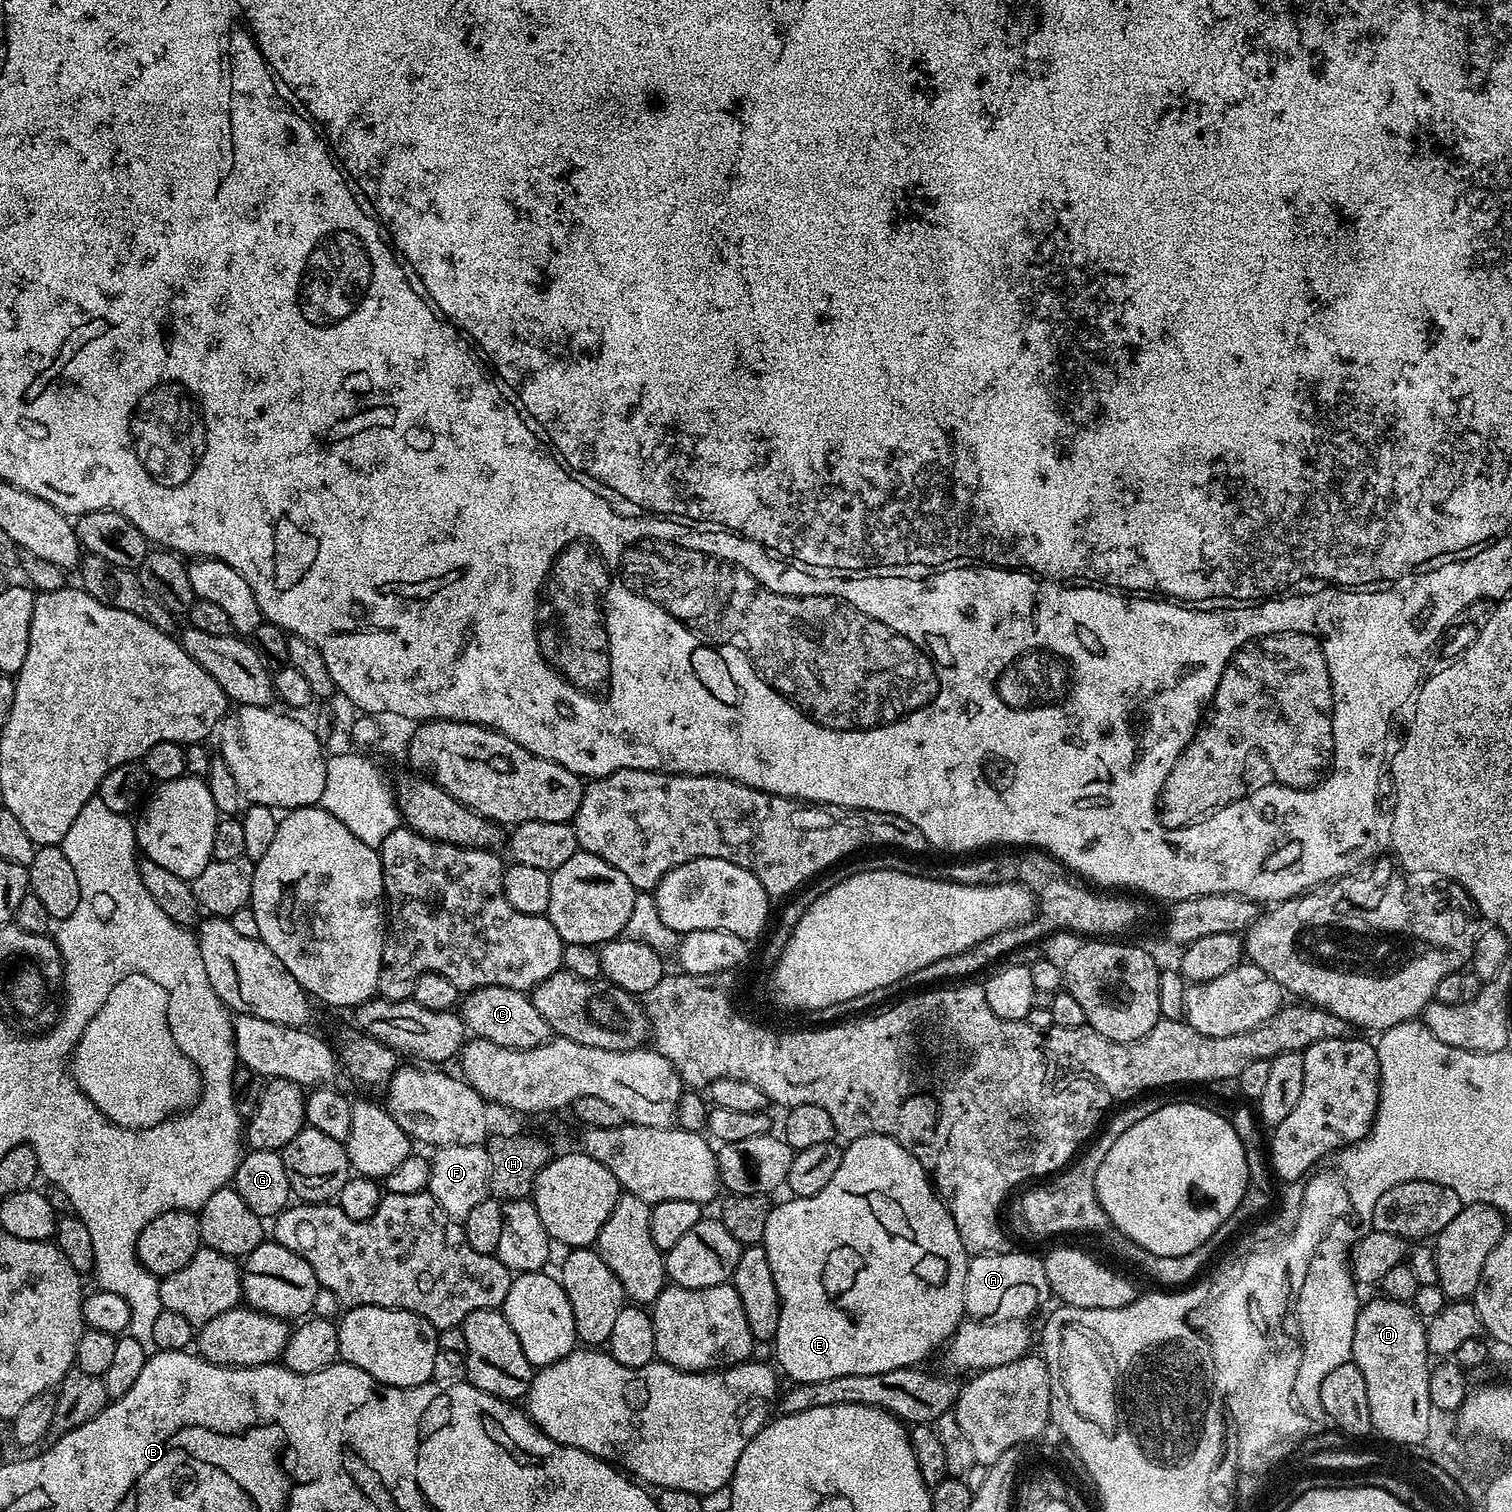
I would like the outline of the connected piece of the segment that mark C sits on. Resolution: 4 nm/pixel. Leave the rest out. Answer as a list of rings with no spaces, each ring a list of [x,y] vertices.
[[[486,986],[474,988],[467,993],[468,996],[459,1001],[458,1015],[464,1020],[465,1025],[475,1037],[489,1040],[498,1046],[507,1048],[533,1048],[539,1044],[548,1043],[553,1035],[553,1030],[534,1010],[534,1002],[531,995],[519,992],[513,988],[502,986]]]

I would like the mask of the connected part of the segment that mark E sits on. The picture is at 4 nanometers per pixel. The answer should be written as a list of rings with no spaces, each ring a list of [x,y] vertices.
[[[863,1136],[847,1141],[842,1154],[842,1166],[830,1178],[829,1184],[813,1196],[788,1198],[785,1204],[771,1209],[766,1218],[766,1230],[762,1247],[770,1258],[770,1274],[774,1274],[774,1286],[778,1286],[780,1317],[774,1341],[774,1360],[779,1371],[796,1384],[818,1383],[840,1378],[842,1375],[882,1374],[899,1368],[920,1366],[923,1360],[941,1346],[947,1345],[966,1316],[964,1291],[970,1254],[958,1238],[954,1218],[948,1213],[948,1205],[940,1199],[928,1172],[905,1148],[891,1136]]]

